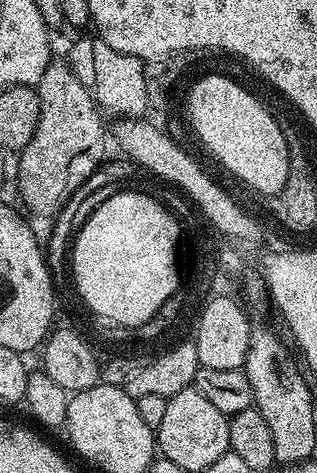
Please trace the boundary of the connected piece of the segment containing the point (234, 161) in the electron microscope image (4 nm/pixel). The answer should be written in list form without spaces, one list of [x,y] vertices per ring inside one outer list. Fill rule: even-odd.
[[[204,75],[188,91],[188,119],[196,130],[204,147],[233,175],[241,179],[248,187],[261,191],[265,197],[277,195],[286,185],[286,177],[290,173],[290,157],[288,156],[289,136],[284,136],[280,123],[247,91],[239,87],[232,79],[224,75]]]

